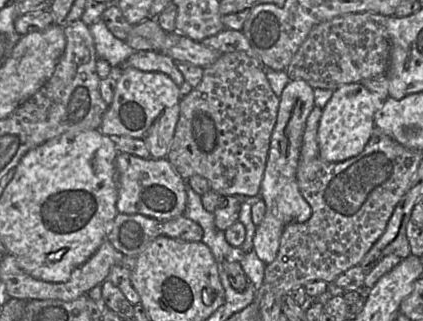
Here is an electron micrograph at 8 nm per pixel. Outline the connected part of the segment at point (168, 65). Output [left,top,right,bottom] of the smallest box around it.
[109,51,185,87]

